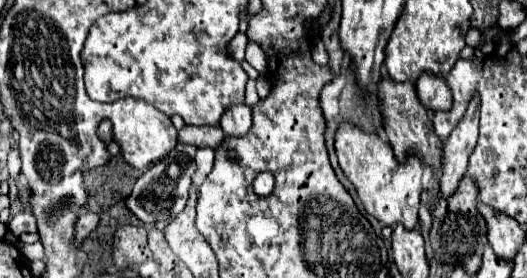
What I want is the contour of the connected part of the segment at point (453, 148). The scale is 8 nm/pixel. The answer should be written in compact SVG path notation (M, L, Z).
M478 96L470 102L464 118L452 130L442 148L442 176L440 176L440 194L448 200L460 180L466 174L468 156L472 154L478 140Z

